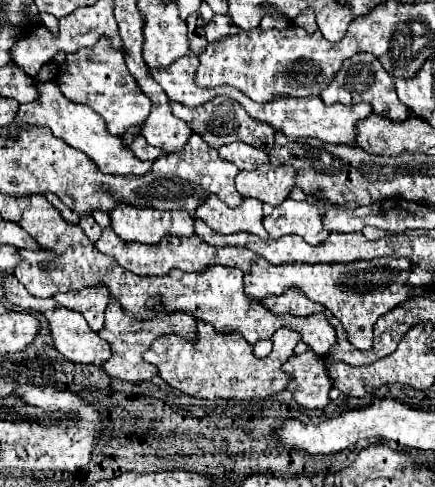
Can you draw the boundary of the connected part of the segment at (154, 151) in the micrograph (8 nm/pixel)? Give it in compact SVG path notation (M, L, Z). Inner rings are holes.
M137 134L137 136L133 138L133 142L131 142L129 148L131 148L131 150L135 152L135 156L141 158L141 160L157 160L159 156L165 154L161 148L155 148L155 146L147 144L147 140L143 138L143 134Z

